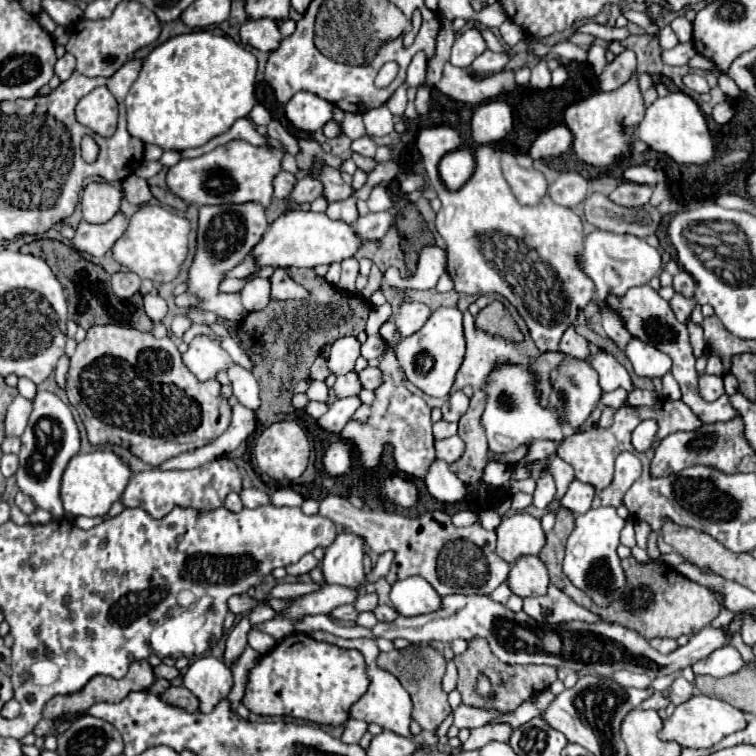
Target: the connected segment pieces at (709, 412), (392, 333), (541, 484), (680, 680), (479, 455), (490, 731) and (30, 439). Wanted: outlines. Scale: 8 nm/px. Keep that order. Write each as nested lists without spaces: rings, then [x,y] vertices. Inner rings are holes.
[[[649,284],[645,286],[635,286],[631,288],[621,300],[619,298],[609,298],[607,304],[619,312],[619,316],[625,320],[627,330],[637,336],[639,340],[647,340],[649,344],[653,344],[655,348],[659,348],[661,352],[667,352],[673,360],[673,368],[671,374],[673,378],[679,382],[681,388],[681,400],[695,412],[695,416],[699,416],[699,420],[703,424],[709,422],[723,422],[723,420],[731,420],[737,416],[737,410],[729,404],[729,398],[723,396],[715,402],[705,402],[699,396],[697,390],[697,372],[695,372],[695,356],[693,356],[693,348],[689,344],[689,334],[687,334],[687,326],[681,324],[679,320],[675,320],[675,314],[671,312],[671,306],[667,300],[663,300],[657,290],[653,290]]]
[[[388,320],[382,324],[379,329],[379,334],[387,339],[392,345],[396,345],[400,341],[400,335],[398,334],[395,323],[392,320]]]
[[[545,460],[527,464],[527,468],[531,468],[531,476],[537,480],[537,488],[535,488],[535,494],[533,494],[533,504],[537,508],[547,508],[549,502],[555,500],[555,480],[545,470],[541,470],[543,462]]]
[[[677,676],[677,678],[671,682],[669,692],[671,692],[671,702],[677,706],[677,704],[687,702],[687,700],[693,696],[693,686],[691,686],[683,676]]]
[[[481,388],[475,390],[467,414],[459,420],[459,436],[465,440],[467,452],[463,454],[463,460],[457,460],[455,464],[451,464],[451,470],[467,484],[479,482],[481,472],[487,466],[487,462],[495,460],[495,462],[503,462],[503,464],[511,466],[525,454],[525,448],[505,452],[505,454],[495,454],[489,450],[487,436],[485,436],[485,430],[481,424],[485,400],[487,400],[485,390],[481,390]]]
[[[485,724],[481,728],[471,730],[471,736],[467,738],[467,742],[461,744],[461,750],[475,750],[481,748],[483,744],[491,742],[491,740],[499,740],[499,742],[509,742],[511,738],[511,726],[507,724]]]
[[[37,392],[33,400],[33,412],[29,416],[29,424],[25,432],[21,434],[21,452],[19,452],[19,468],[15,472],[17,486],[23,494],[27,494],[37,508],[47,510],[53,518],[63,518],[65,510],[61,504],[61,476],[65,472],[65,466],[69,460],[79,452],[81,448],[81,438],[77,424],[73,420],[71,408],[57,398],[51,392]],[[49,420],[47,428],[41,428],[39,422]]]

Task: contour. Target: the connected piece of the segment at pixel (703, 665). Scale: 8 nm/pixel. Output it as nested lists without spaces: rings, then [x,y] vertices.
[[[725,644],[721,648],[717,648],[715,652],[711,652],[707,658],[695,662],[693,670],[695,670],[695,674],[707,674],[713,678],[723,678],[727,674],[741,670],[743,666],[745,666],[745,660],[739,654],[739,650],[731,644]]]

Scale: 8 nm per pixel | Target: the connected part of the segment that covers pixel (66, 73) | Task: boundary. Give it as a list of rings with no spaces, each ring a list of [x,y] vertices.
[[[67,52],[63,58],[57,60],[57,64],[55,64],[55,74],[59,76],[61,82],[65,82],[73,72],[75,72],[75,58]]]

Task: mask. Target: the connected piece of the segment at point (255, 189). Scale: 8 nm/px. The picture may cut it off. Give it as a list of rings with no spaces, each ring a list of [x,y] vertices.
[[[231,140],[223,146],[217,146],[213,152],[203,154],[193,160],[181,160],[171,166],[167,172],[167,186],[187,204],[245,204],[257,202],[261,206],[269,206],[273,200],[273,180],[283,170],[281,160],[285,156],[285,148],[275,146],[253,146],[245,140]]]

